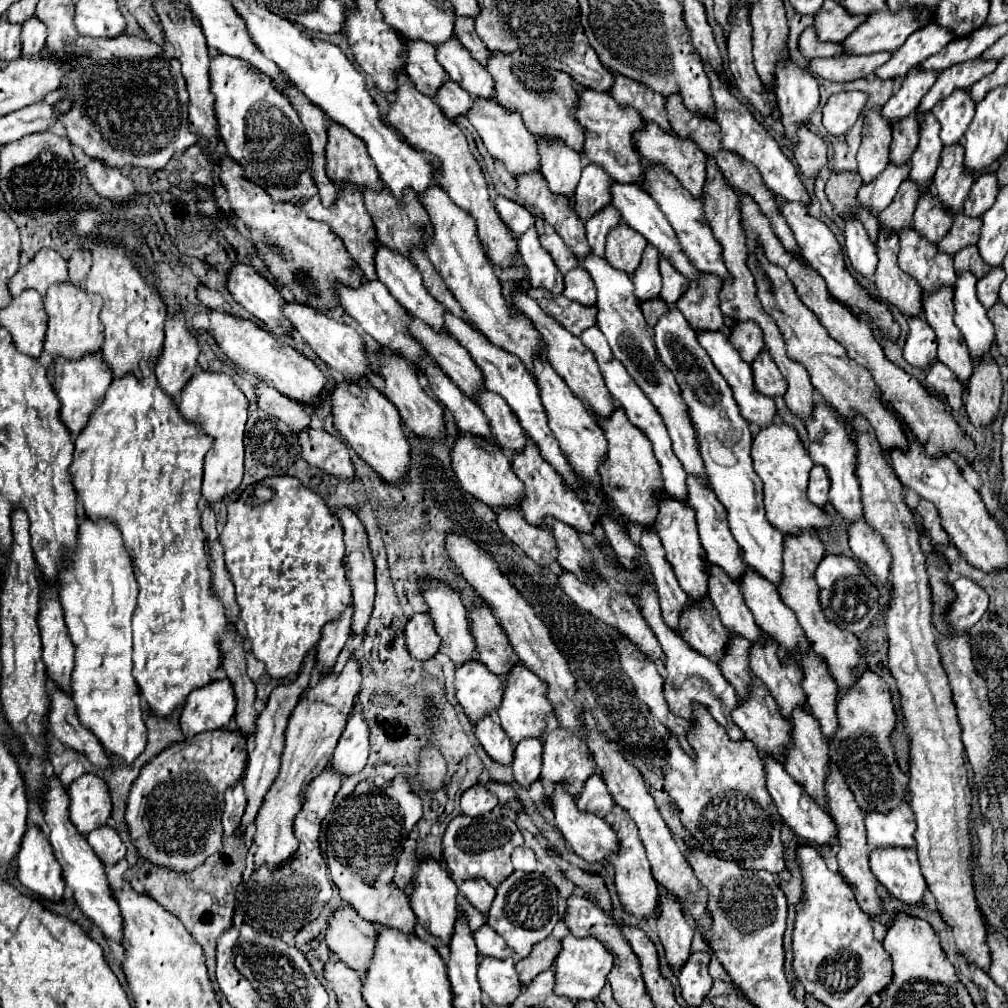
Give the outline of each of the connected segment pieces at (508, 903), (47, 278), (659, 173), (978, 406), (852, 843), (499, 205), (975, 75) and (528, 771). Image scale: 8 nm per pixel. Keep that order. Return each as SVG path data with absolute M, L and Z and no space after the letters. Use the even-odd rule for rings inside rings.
M526 846L516 848L512 852L512 864L516 870L496 888L496 898L488 912L488 926L496 930L510 948L514 948L516 958L524 958L530 954L532 946L538 940L544 940L546 936L552 934L558 922L558 910L556 910L558 890L546 876L542 876L540 872L534 872L536 856L530 848ZM526 872L532 872L532 874L526 874Z
M42 248L26 266L22 266L12 280L8 290L12 296L18 296L26 288L34 288L42 296L52 284L68 280L68 262L54 250Z
M646 166L644 184L646 184L644 190L648 190L648 194L656 200L656 204L660 206L660 210L664 212L664 216L668 218L668 222L676 230L678 240L682 244L682 250L688 254L688 258L694 262L694 266L700 272L714 274L714 276L722 278L722 282L728 282L730 280L730 272L728 272L728 268L724 264L720 242L712 236L712 230L708 228L708 220L704 220L702 200L692 198L692 194L688 190L684 190L680 184L676 184L676 178L672 174L664 172L662 168L650 168L650 166Z
M984 356L974 362L974 372L968 380L968 396L966 396L966 412L974 426L984 426L992 422L1000 410L1002 396L1002 378L994 358Z
M830 764L830 776L826 780L826 792L828 792L828 812L838 828L838 842L836 842L836 854L838 854L838 864L840 864L840 874L846 878L846 882L852 886L854 896L860 904L860 908L870 916L876 918L882 914L882 896L878 894L878 880L870 870L868 856L870 848L866 842L866 832L864 832L864 816L858 804L854 802L854 796L844 782L842 772L838 770L836 764Z
M500 194L494 198L494 206L496 206L500 218L504 220L504 224L506 224L516 236L524 234L530 226L534 226L534 216L532 216L524 206L520 206L520 204L516 204L516 202L512 202L512 200L500 196Z
M976 58L976 60L968 60L968 62L964 62L964 64L956 64L956 66L952 66L952 68L946 68L940 76L938 76L938 80L936 80L936 84L928 90L928 94L922 98L922 102L920 102L920 106L918 106L918 116L920 114L924 114L926 110L932 110L932 106L936 104L936 102L940 102L944 96L948 96L950 92L954 92L956 88L970 88L972 84L976 84L980 78L984 78L984 76L988 76L994 68L998 66L998 62L996 60L980 60L980 58Z
M522 740L520 746L516 746L514 754L514 780L520 786L530 786L534 780L538 780L542 768L542 740Z

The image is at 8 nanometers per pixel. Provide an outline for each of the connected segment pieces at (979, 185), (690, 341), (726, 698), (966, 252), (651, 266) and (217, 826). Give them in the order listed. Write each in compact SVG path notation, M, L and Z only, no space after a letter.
M986 172L980 174L972 188L970 194L964 200L964 214L966 216L982 216L988 208L992 208L994 200L998 194L998 182L996 182L996 174L994 172Z
M672 306L670 312L666 312L658 320L654 332L656 332L658 354L662 362L676 376L676 382L680 384L682 396L688 404L692 422L698 430L698 444L700 444L706 472L712 482L712 490L728 510L728 526L732 530L734 540L742 548L744 562L748 568L752 568L756 574L766 578L770 584L778 586L782 580L784 538L776 528L772 528L772 524L766 520L764 514L762 482L754 472L752 458L750 458L750 448L754 438L750 424L740 416L728 382L716 370L710 356L696 340L698 334L688 326L682 312L678 312L678 308Z
M640 588L640 594L638 594L638 600L642 604L642 614L644 614L644 620L646 624L654 630L664 654L666 654L666 682L664 682L664 696L668 698L668 704L670 704L670 710L674 716L678 716L680 720L684 720L686 724L694 724L694 718L692 718L692 706L694 704L702 704L706 706L714 720L720 722L728 736L732 740L742 740L742 730L732 722L732 708L736 708L736 704L740 704L740 698L736 696L736 690L732 688L732 684L728 684L728 680L724 680L724 676L720 674L720 666L714 664L712 660L704 658L700 652L694 652L684 640L682 636L672 630L670 626L664 624L662 620L662 612L660 612L660 604L658 604L658 596L652 588Z
M968 246L962 248L956 256L954 256L954 268L956 272L964 272L970 270L976 278L982 278L988 274L988 264L984 264L984 260L980 260L980 252L976 246Z
M648 244L644 254L642 254L642 262L638 266L638 270L632 276L632 282L636 286L634 294L640 302L644 300L652 300L660 294L662 288L662 276L660 276L660 268L658 268L658 258L660 252L656 246Z
M238 730L204 732L154 756L132 784L126 808L130 836L140 854L176 872L188 872L214 854L222 846L222 824L226 836L232 836L240 826L246 808L240 780L246 758L248 738Z

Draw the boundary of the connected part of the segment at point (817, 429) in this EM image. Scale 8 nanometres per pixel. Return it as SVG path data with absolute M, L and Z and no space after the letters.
M816 402L816 408L812 410L812 424L808 424L808 452L814 464L822 464L832 480L830 486L830 504L834 510L838 510L848 522L854 522L862 516L862 502L860 502L860 484L856 476L856 444L848 434L848 428L844 422L834 414L830 404Z

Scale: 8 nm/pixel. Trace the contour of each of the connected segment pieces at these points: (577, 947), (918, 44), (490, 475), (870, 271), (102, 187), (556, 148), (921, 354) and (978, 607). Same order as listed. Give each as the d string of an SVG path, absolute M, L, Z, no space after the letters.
M568 934L562 940L562 952L558 954L554 968L556 968L556 996L566 996L572 1000L592 1000L600 994L600 990L606 984L606 976L612 970L612 954L600 944L600 940L594 938L576 938Z
M930 22L926 28L920 32L914 32L904 46L900 46L892 58L876 68L878 78L896 78L896 76L906 76L912 68L916 68L920 62L924 62L928 56L940 52L950 40L952 32L948 28L940 28L936 22Z
M460 436L452 450L452 468L462 484L462 488L472 494L476 500L484 502L490 508L518 508L520 500L524 500L524 484L520 484L518 476L512 472L512 466L504 452L476 436Z
M846 218L844 220L844 248L850 258L850 264L854 266L856 272L862 276L874 276L876 272L876 246L870 242L862 222L856 218Z
M90 160L86 164L86 174L90 180L90 186L104 198L110 198L114 202L126 204L134 196L134 184L130 178L122 176L120 170L108 168L100 160Z
M538 140L538 150L542 160L542 176L546 178L550 190L572 202L572 192L580 180L582 158L560 142L554 144Z
M914 316L908 318L908 338L906 338L906 346L904 346L904 360L916 368L930 368L928 364L936 362L936 336L934 330L930 328L930 324L922 318L922 316Z
M958 578L952 582L956 600L950 606L948 622L956 632L964 632L976 624L988 608L988 594L970 578Z

